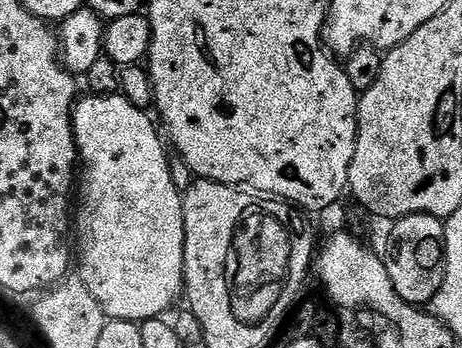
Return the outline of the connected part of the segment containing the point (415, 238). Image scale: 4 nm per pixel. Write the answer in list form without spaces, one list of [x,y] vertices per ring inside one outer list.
[[[413,213],[397,218],[393,222],[390,234],[386,237],[384,260],[388,275],[392,278],[392,287],[404,303],[419,307],[429,306],[436,291],[444,283],[446,270],[446,226],[439,218],[427,213]]]

